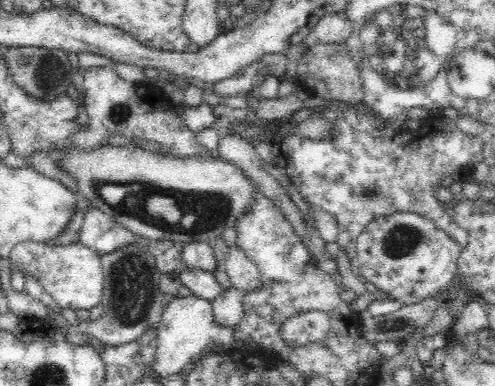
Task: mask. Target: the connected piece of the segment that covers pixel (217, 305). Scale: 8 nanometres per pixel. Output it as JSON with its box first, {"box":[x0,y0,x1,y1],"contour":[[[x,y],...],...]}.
{"box":[212,286,245,329],"contour":[[[233,286],[223,288],[220,296],[212,301],[216,323],[233,329],[234,325],[242,321],[244,296],[245,294],[242,291]]]}

